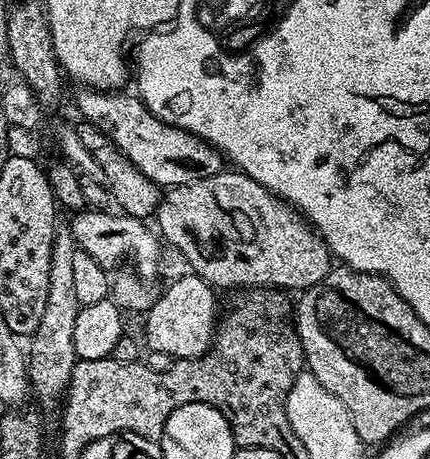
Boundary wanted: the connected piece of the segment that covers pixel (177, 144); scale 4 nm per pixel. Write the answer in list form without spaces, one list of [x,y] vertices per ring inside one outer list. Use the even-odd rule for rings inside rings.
[[[94,89],[80,90],[75,103],[79,106],[82,118],[86,122],[105,133],[161,189],[170,189],[177,185],[189,185],[193,181],[201,181],[205,177],[213,177],[218,171],[224,170],[225,159],[219,148],[211,147],[193,133],[180,127],[169,125],[155,116],[138,94],[123,95],[118,91],[96,91]]]

